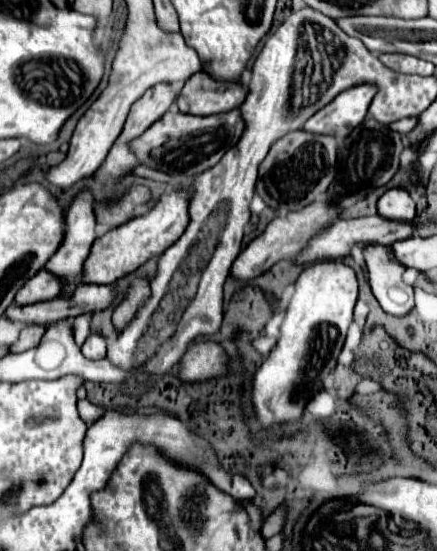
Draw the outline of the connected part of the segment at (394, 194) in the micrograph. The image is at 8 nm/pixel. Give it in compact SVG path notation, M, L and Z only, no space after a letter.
M401 187L387 189L381 199L377 201L379 215L387 219L399 219L399 221L413 221L415 217L415 201L411 199L409 191Z

